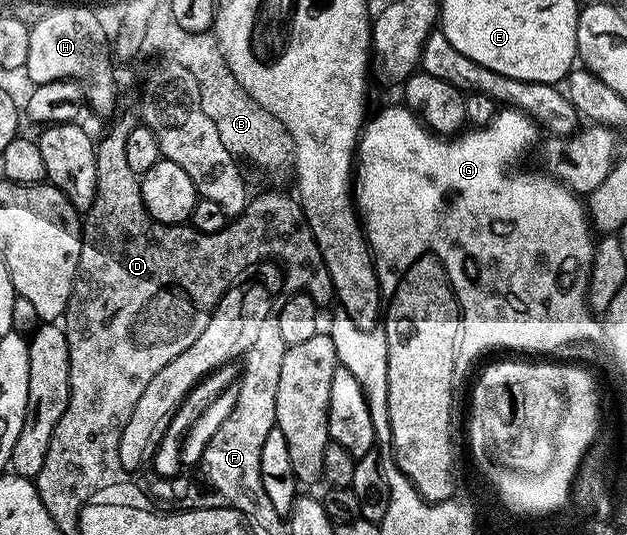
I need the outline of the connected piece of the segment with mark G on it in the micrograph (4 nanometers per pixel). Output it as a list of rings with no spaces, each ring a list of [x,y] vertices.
[[[406,105],[387,106],[380,114],[372,113],[366,119],[363,132],[359,136],[359,145],[355,151],[353,163],[353,205],[361,219],[361,225],[367,235],[367,244],[371,248],[371,257],[375,264],[377,280],[391,278],[395,282],[396,276],[404,274],[409,264],[417,261],[415,250],[424,254],[433,254],[443,260],[443,267],[449,278],[455,278],[455,285],[459,286],[457,294],[463,294],[461,306],[467,302],[467,311],[471,318],[482,314],[511,314],[511,322],[499,322],[499,318],[487,318],[487,326],[479,326],[479,330],[491,330],[491,338],[479,338],[483,346],[489,346],[493,351],[500,350],[532,350],[535,356],[547,356],[550,350],[559,350],[562,346],[571,346],[574,342],[591,342],[603,338],[602,321],[593,313],[587,304],[587,285],[591,275],[591,261],[595,259],[596,239],[591,238],[593,227],[587,213],[584,199],[574,194],[567,186],[562,186],[555,177],[546,173],[515,174],[515,165],[519,158],[523,158],[531,150],[535,141],[540,141],[540,127],[528,114],[514,108],[496,109],[495,115],[478,128],[467,128],[462,132],[447,137],[436,134],[434,130],[427,129],[419,120],[419,116]]]

